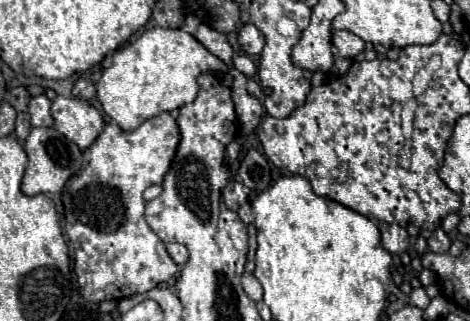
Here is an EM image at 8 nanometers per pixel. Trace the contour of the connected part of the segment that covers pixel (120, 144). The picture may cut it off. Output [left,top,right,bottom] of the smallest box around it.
[62,112,180,302]

